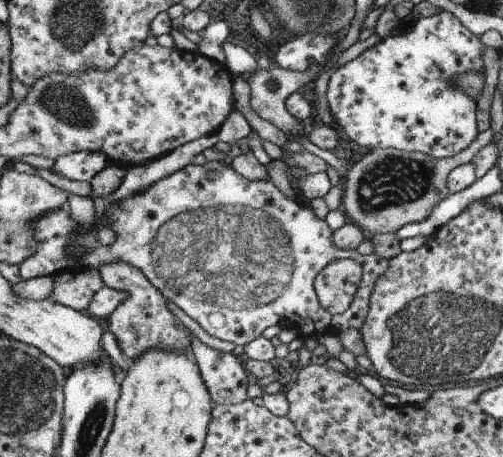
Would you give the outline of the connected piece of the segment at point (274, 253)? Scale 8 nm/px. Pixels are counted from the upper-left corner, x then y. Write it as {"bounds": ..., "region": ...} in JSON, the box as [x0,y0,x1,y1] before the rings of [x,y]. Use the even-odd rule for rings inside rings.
{"bounds":[19,160,389,346],"region":[[[217,160],[207,161],[203,165],[189,164],[173,175],[159,179],[143,193],[107,203],[105,216],[98,217],[95,225],[85,233],[77,229],[67,206],[49,211],[43,217],[39,215],[38,219],[33,218],[29,229],[33,231],[33,237],[39,245],[35,253],[19,265],[24,280],[43,275],[53,276],[60,271],[79,267],[99,269],[105,262],[123,261],[139,269],[167,301],[180,307],[209,335],[244,346],[271,326],[295,329],[300,334],[316,338],[327,333],[337,335],[347,329],[360,331],[369,313],[373,287],[389,267],[389,259],[383,259],[375,252],[361,255],[357,249],[337,249],[333,245],[331,227],[325,219],[314,213],[311,206],[307,207],[298,199],[285,196],[269,179],[250,181],[231,165],[224,165]],[[103,227],[115,233],[116,240],[112,245],[101,245],[97,241],[97,233]],[[343,258],[354,259],[361,265],[362,283],[347,311],[335,315],[321,307],[314,283],[315,277],[325,269],[325,265]]]}

